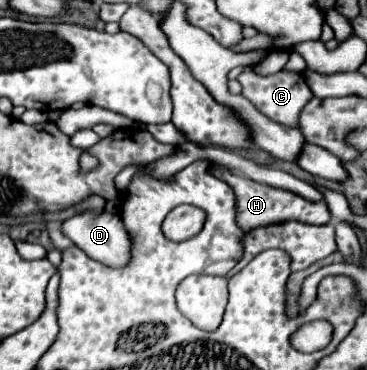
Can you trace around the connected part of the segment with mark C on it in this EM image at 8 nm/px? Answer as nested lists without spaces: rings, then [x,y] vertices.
[[[246,71],[238,77],[240,85],[242,85],[242,95],[264,115],[268,115],[272,121],[288,125],[288,127],[296,127],[298,123],[298,115],[304,107],[304,103],[308,103],[308,99],[312,99],[312,91],[308,89],[304,77],[300,73],[276,73],[276,75],[268,75],[268,77],[260,77],[252,71]]]

